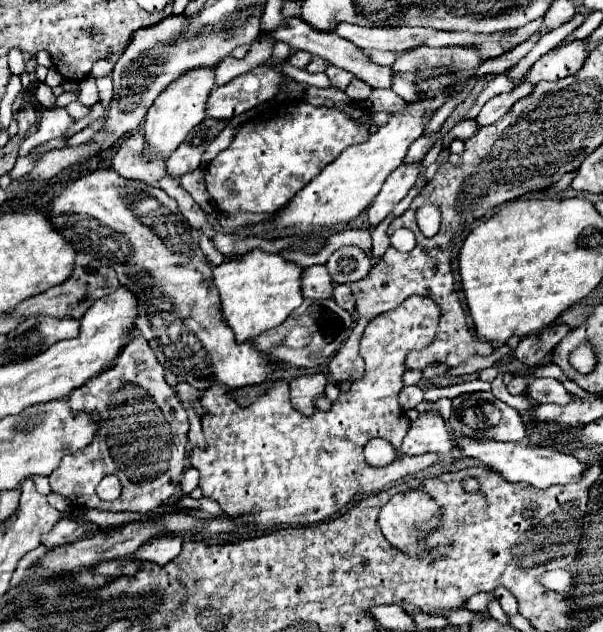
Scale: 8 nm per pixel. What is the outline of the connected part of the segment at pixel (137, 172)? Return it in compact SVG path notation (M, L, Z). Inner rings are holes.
M142 132L132 134L118 146L112 158L112 168L128 180L140 180L148 186L156 186L158 180L166 176L166 164L162 158L146 160L144 148L146 148L144 134Z

